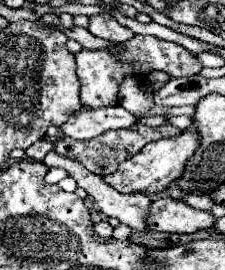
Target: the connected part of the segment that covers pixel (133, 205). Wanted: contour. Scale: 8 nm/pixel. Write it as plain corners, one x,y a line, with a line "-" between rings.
49,150
43,162
49,168
65,168
67,174
77,180
77,186
83,188
95,200
95,204
105,216
113,216
121,224
127,224
137,232
147,232
143,216
147,214
147,208
151,206
149,196
115,192
115,188
111,188
109,184
103,184
101,176
87,172
87,168
83,168
79,162
67,156
61,156
55,150

